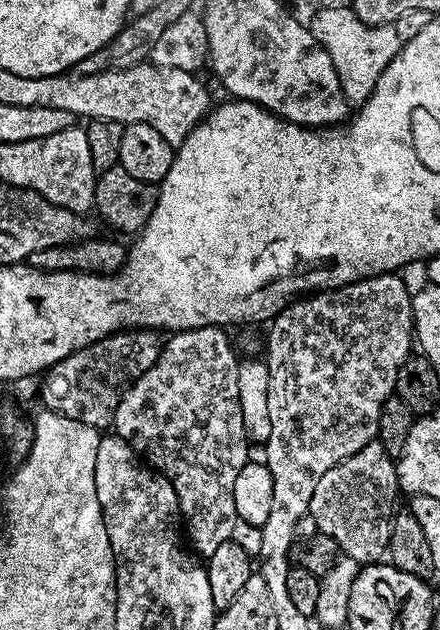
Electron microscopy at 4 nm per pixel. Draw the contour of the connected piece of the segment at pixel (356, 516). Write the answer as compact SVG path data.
M376 440L317 480L309 513L317 520L319 533L332 538L346 557L361 564L379 564L391 545L391 520L397 513L395 497L400 494L396 459Z

